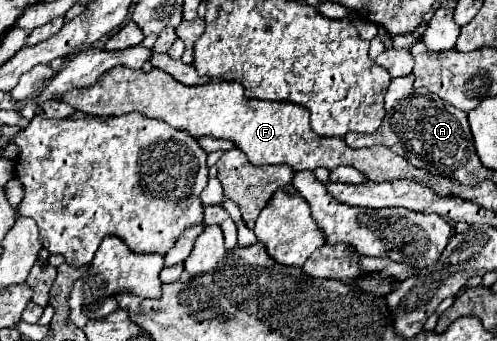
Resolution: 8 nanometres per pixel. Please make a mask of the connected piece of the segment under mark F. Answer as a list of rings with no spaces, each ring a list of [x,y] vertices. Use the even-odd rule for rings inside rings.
[[[116,66],[100,76],[94,86],[86,90],[70,92],[66,98],[58,98],[92,116],[122,116],[128,112],[142,112],[148,118],[164,120],[166,124],[188,132],[194,138],[214,136],[232,140],[250,162],[256,166],[264,164],[286,164],[294,172],[314,170],[318,166],[334,170],[342,164],[354,166],[364,172],[372,182],[392,182],[394,178],[414,180],[414,166],[406,158],[394,154],[384,146],[372,148],[350,148],[342,138],[326,138],[310,128],[310,112],[306,106],[292,102],[268,102],[250,100],[242,94],[238,82],[218,82],[204,86],[186,86],[176,82],[170,74],[154,68],[152,72],[130,70]]]

